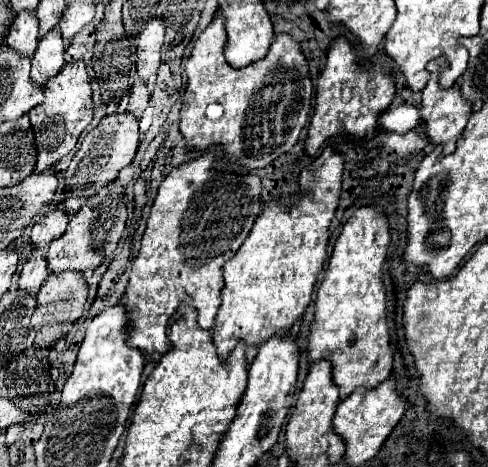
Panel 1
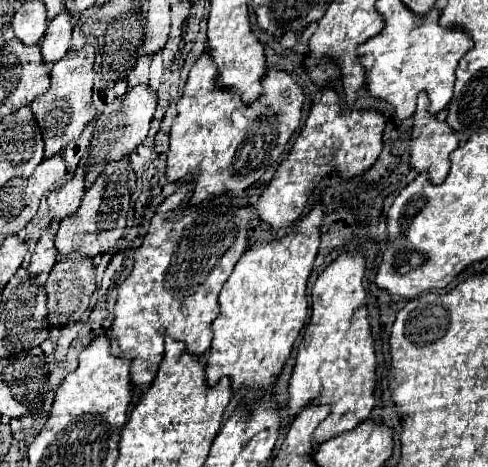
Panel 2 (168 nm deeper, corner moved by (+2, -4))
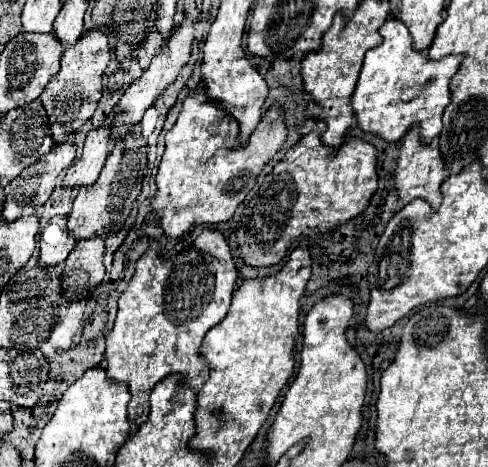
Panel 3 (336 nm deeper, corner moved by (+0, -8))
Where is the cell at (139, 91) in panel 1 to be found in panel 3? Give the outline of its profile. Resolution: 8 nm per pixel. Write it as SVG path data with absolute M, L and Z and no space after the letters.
M150 32L150 36L146 36L144 44L138 50L138 62L142 66L142 70L146 70L154 58L154 54L160 50L160 46L164 44L164 36L160 36L160 32Z

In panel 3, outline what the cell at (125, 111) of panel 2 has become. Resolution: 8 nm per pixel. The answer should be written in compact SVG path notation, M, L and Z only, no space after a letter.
M184 18L178 26L174 26L174 32L170 34L170 38L164 42L164 46L160 48L160 52L152 58L148 70L136 78L128 90L124 92L120 104L118 104L118 112L114 114L114 130L112 130L112 138L122 138L124 134L128 134L128 130L132 126L136 126L142 120L142 114L146 112L148 106L152 106L152 102L162 94L162 90L166 90L178 76L180 68L188 62L190 58L190 50L192 50L192 42L194 42L194 22L192 18Z

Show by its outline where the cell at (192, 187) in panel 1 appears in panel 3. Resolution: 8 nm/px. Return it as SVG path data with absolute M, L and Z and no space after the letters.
M202 230L194 244L178 254L166 254L160 250L160 242L152 242L150 248L136 264L136 272L128 282L128 288L118 300L118 314L114 328L106 336L106 376L110 382L124 382L132 394L128 404L128 418L142 426L148 420L148 400L154 386L168 374L180 374L182 384L192 390L200 390L208 380L208 364L198 354L206 332L216 326L228 312L232 292L236 286L236 266L226 238L216 230Z

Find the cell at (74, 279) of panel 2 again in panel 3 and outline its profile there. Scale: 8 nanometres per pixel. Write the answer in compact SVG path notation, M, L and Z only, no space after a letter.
M92 236L92 240L78 240L74 250L64 262L62 284L68 284L66 294L76 298L88 298L90 292L104 278L104 240Z

